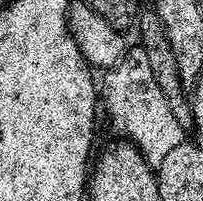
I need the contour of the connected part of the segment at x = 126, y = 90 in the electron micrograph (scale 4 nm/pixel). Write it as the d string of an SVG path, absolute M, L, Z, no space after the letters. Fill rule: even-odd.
M133 45L125 53L117 66L111 67L102 78L102 106L108 109L112 122L121 130L123 137L137 146L142 156L148 159L153 168L159 167L162 160L178 144L186 140L186 131L178 120L174 120L174 112L170 112L170 104L166 104L166 96L162 96L162 88L158 88L158 80L154 80L154 72L150 72L150 64L146 64L146 52Z

